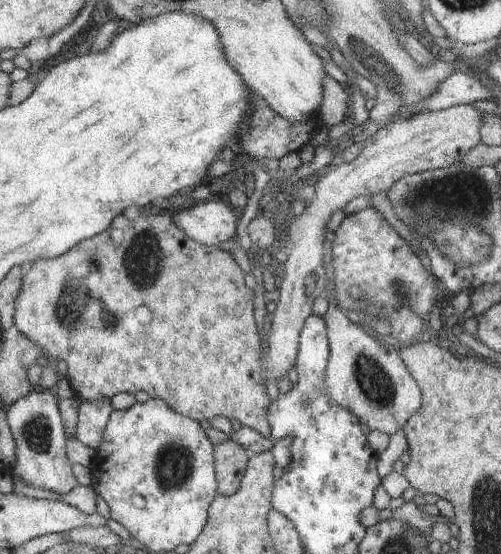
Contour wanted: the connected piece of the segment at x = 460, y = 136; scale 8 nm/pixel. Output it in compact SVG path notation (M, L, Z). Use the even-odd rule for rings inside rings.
M469 104L399 118L367 138L356 160L348 164L336 162L335 169L324 172L324 177L314 186L316 196L313 201L287 226L287 237L291 235L295 247L284 263L285 275L278 288L280 298L269 329L269 348L264 352L265 371L271 370L276 381L295 365L300 333L305 320L312 314L313 301L324 295L329 286L323 256L327 250L325 232L330 215L342 211L355 197L388 192L407 174L438 170L460 162L469 150L481 143L478 132L481 125L482 113Z

